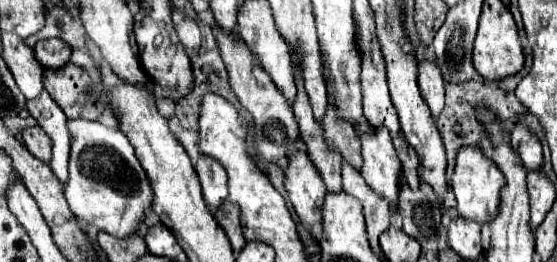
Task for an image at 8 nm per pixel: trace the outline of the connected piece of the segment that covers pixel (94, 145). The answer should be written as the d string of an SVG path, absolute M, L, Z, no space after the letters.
M84 118L68 120L68 132L70 180L66 184L66 200L74 216L116 238L130 238L138 234L146 220L144 212L152 206L154 192L130 140L120 130L112 130L100 122Z

